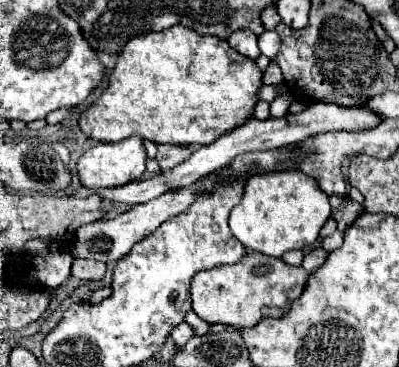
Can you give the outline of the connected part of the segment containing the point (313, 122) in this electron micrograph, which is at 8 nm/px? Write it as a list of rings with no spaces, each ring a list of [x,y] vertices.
[[[325,102],[309,104],[301,114],[291,114],[291,116],[285,116],[285,118],[267,118],[267,120],[249,118],[249,122],[245,122],[237,130],[231,130],[229,134],[217,138],[213,142],[213,146],[197,148],[185,162],[177,164],[169,172],[159,172],[159,174],[151,176],[149,180],[137,180],[137,182],[129,182],[129,184],[117,186],[117,188],[103,188],[103,190],[79,188],[77,192],[79,194],[99,194],[101,198],[127,202],[127,204],[143,204],[143,202],[149,202],[153,198],[159,198],[167,190],[189,186],[189,184],[197,182],[199,178],[203,178],[205,174],[211,174],[211,172],[217,172],[217,170],[225,168],[237,154],[259,152],[259,150],[275,150],[275,148],[283,148],[283,146],[293,148],[293,146],[305,142],[309,136],[315,136],[315,134],[333,132],[333,130],[369,130],[369,128],[381,124],[381,120],[383,118],[379,114],[375,114],[367,108],[341,108],[337,104],[325,104]]]

